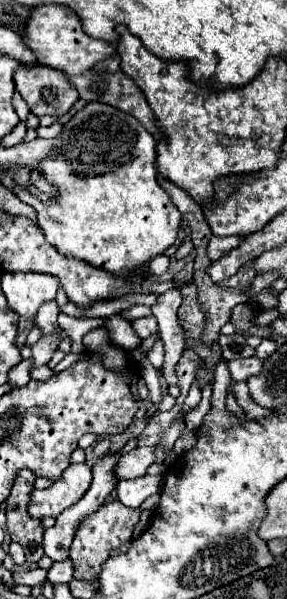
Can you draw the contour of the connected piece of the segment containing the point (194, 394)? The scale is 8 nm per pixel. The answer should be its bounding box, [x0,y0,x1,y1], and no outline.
[180,380,201,413]

